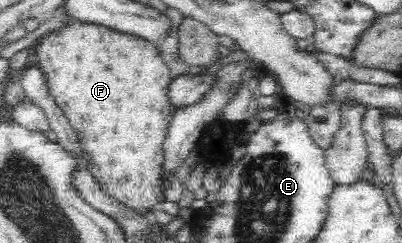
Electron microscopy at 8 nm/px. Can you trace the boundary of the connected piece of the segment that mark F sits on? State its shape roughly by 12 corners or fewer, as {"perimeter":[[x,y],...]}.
{"perimeter":[[71,21],[31,63],[106,194],[150,215],[173,68]]}

